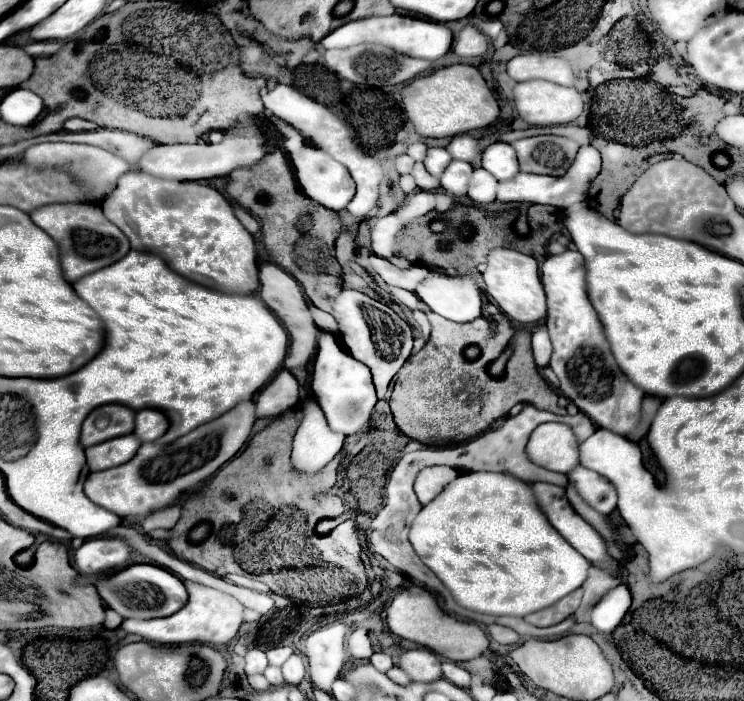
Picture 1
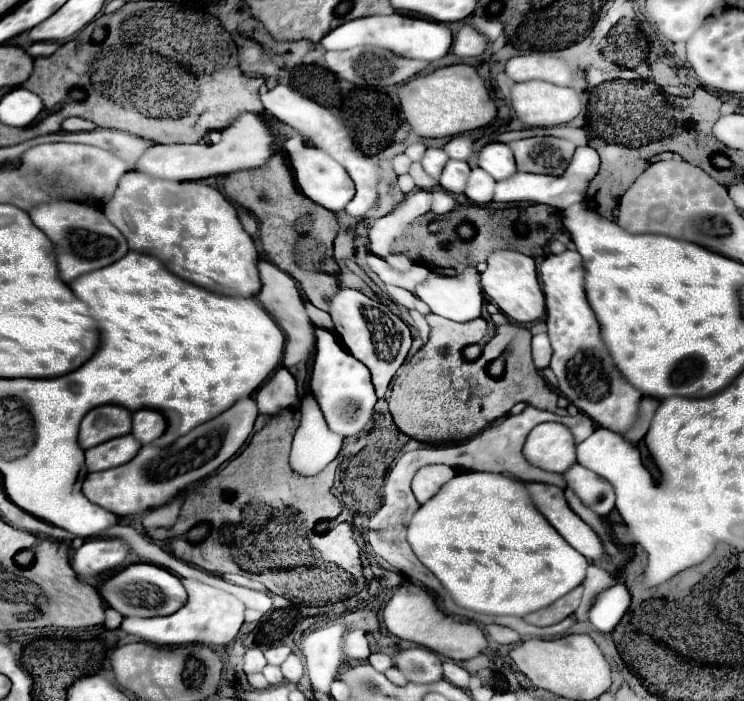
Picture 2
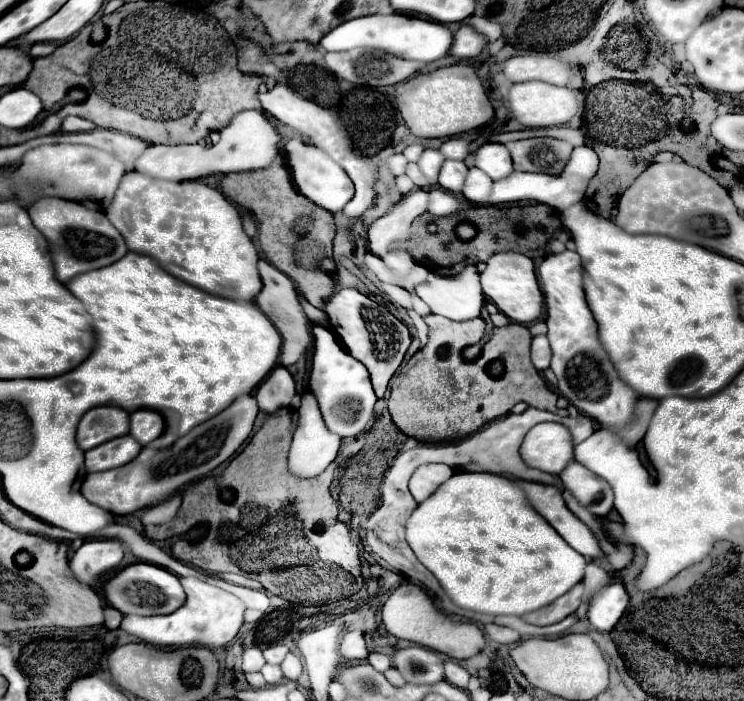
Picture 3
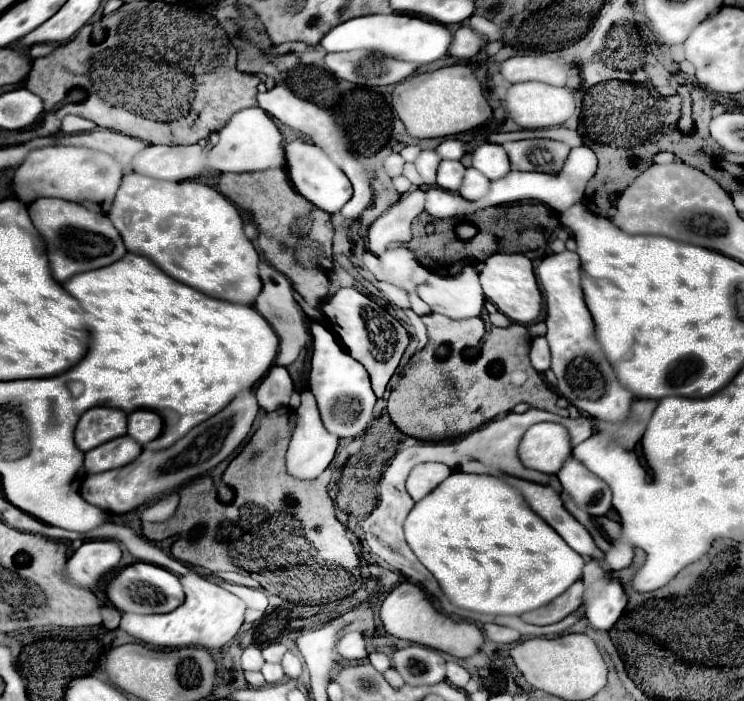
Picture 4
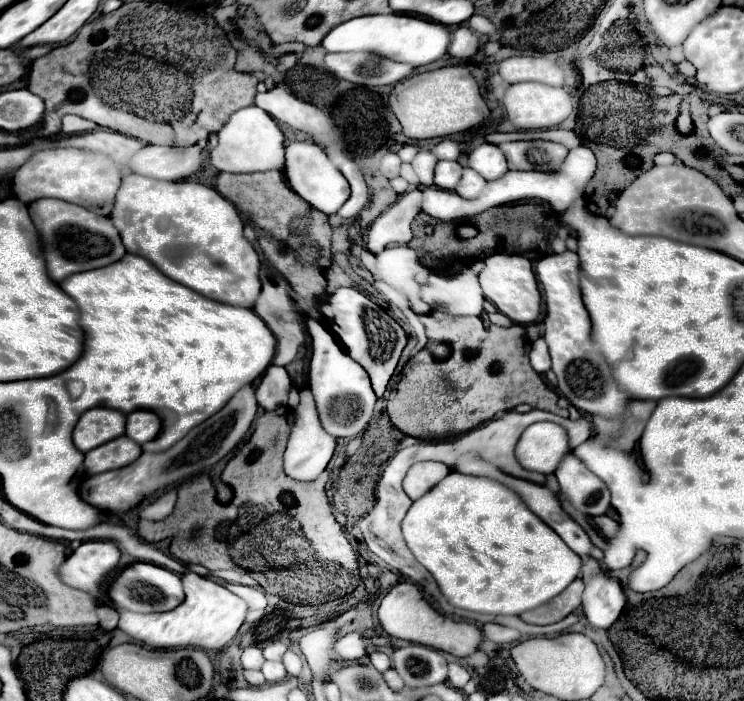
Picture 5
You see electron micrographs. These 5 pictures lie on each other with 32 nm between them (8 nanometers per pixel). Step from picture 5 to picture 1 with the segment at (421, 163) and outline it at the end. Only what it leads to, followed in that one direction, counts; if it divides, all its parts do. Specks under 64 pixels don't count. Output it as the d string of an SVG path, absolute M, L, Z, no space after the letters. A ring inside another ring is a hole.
M430 148L426 158L424 158L424 166L432 176L442 176L444 168L452 162L450 152L446 152L446 148Z

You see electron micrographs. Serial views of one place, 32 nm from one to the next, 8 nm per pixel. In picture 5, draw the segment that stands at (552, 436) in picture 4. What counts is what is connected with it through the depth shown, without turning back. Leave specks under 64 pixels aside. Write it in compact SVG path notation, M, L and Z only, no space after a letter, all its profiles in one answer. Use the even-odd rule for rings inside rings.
M536 422L524 430L516 446L516 458L526 470L552 474L570 452L568 432L554 422Z

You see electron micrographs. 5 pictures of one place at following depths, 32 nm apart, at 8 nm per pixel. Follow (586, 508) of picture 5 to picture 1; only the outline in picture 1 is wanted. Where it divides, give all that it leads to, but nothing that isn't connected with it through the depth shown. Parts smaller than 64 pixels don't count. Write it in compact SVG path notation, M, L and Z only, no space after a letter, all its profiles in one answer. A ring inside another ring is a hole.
M578 466L568 474L568 480L578 488L580 496L598 512L610 514L616 508L616 488L604 476Z

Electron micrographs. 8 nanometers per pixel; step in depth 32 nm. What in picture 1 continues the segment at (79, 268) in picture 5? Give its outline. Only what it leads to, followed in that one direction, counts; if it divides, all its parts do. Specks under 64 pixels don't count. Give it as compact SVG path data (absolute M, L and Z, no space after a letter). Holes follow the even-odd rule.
M50 204L34 210L30 214L36 226L46 230L60 246L60 260L64 268L64 278L76 282L86 274L92 274L100 268L106 268L128 254L130 244L124 232L100 212L100 206L92 204Z

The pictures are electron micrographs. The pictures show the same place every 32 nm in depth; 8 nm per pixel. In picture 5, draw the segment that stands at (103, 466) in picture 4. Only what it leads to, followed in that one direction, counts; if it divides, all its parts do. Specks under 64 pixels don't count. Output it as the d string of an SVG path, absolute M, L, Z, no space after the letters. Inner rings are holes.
M128 436L114 438L86 454L84 468L88 474L100 474L108 470L116 470L122 466L128 466L142 454L142 446L134 440L128 440Z

